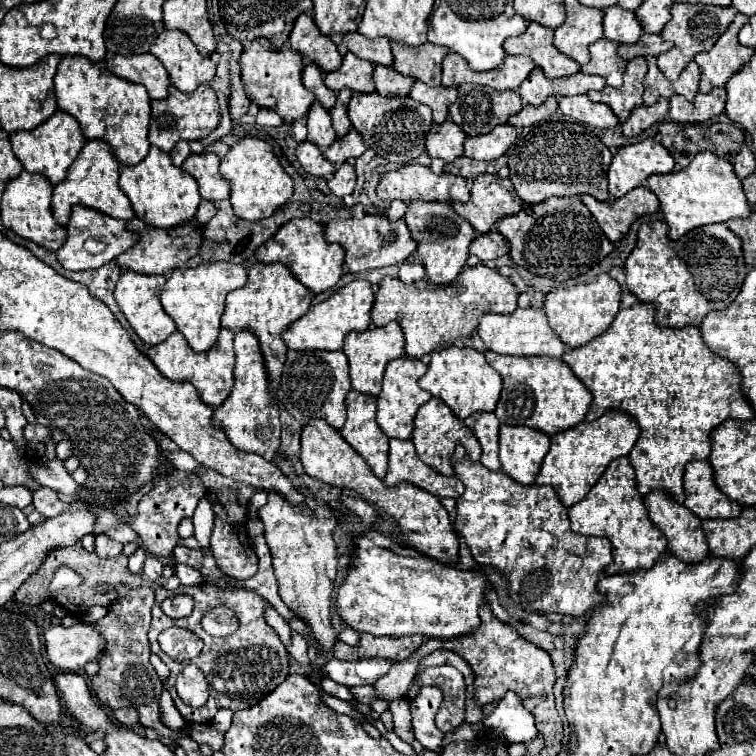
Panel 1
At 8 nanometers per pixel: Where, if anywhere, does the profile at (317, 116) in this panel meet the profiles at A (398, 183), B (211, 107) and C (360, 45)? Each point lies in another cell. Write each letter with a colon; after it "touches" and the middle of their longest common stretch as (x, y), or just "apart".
A: apart
B: apart
C: apart

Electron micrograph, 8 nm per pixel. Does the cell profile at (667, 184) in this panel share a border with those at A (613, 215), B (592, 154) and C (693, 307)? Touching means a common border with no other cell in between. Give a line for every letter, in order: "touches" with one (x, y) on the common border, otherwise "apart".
A: touches (655, 194)
B: apart
C: touches (687, 231)

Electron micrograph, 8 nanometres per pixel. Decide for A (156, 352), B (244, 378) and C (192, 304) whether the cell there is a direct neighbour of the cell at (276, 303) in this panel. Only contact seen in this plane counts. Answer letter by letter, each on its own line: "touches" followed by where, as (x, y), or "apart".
A: touches (229, 330)
B: touches (262, 359)
C: touches (226, 296)

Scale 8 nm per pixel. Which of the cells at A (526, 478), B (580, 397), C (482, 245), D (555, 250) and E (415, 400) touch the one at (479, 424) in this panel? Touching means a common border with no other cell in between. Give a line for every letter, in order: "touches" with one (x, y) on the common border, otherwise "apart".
A: touches (498, 447)
B: touches (496, 417)
C: apart
D: apart
E: apart

